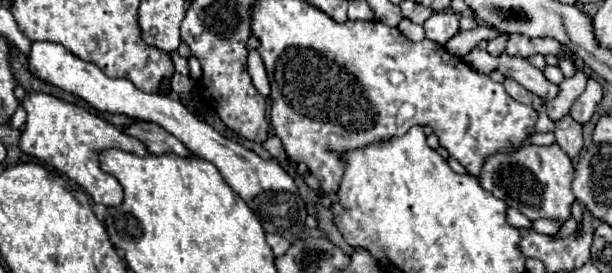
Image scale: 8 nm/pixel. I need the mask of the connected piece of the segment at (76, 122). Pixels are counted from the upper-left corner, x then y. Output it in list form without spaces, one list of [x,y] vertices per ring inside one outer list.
[[[30,92],[22,100],[22,106],[28,114],[28,120],[24,124],[26,128],[20,138],[20,150],[38,158],[42,164],[52,166],[54,170],[68,176],[76,184],[80,184],[92,196],[92,200],[96,204],[104,204],[108,208],[120,206],[124,192],[120,188],[120,182],[112,174],[108,174],[100,168],[100,152],[104,152],[108,148],[120,148],[124,152],[146,156],[148,150],[144,148],[144,144],[140,144],[140,140],[128,136],[124,132],[124,128],[116,128],[108,120],[104,120],[96,114],[90,114],[86,108],[64,102],[50,94]]]

